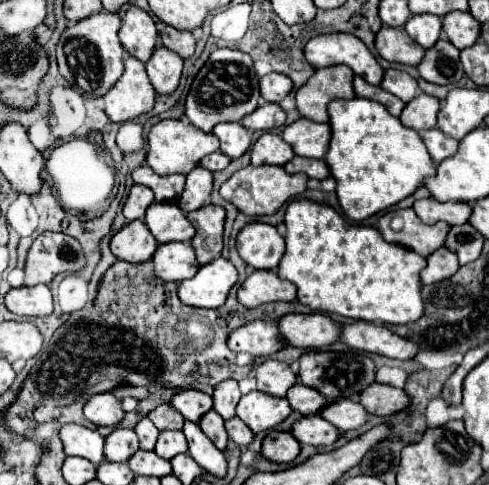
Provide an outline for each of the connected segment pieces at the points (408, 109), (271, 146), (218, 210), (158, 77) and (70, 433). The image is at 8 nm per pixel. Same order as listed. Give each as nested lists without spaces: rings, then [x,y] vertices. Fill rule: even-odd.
[[[420,94],[404,106],[404,110],[400,114],[400,122],[412,130],[428,130],[428,128],[436,126],[438,110],[440,110],[438,98]]]
[[[274,132],[262,134],[256,144],[252,146],[252,166],[262,166],[262,164],[276,164],[284,166],[294,158],[294,152],[290,144],[282,140],[282,136]]]
[[[202,206],[188,214],[188,220],[196,228],[196,236],[192,238],[192,246],[198,258],[198,264],[204,266],[220,256],[222,252],[222,234],[224,234],[224,220],[226,210],[222,206]]]
[[[158,46],[146,64],[146,72],[158,94],[172,94],[180,84],[182,58],[172,50]]]
[[[66,424],[60,430],[60,438],[64,444],[64,452],[68,456],[80,456],[90,460],[92,464],[100,464],[104,460],[104,438],[90,428],[78,424]]]

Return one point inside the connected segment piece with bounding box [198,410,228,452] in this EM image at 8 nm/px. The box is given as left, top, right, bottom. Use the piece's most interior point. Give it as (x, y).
(212, 425)

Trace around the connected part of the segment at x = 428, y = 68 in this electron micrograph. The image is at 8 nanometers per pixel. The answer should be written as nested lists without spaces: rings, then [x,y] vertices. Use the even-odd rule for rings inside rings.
[[[446,38],[438,40],[430,50],[426,50],[426,56],[418,66],[418,72],[426,82],[432,84],[440,86],[458,84],[460,78],[464,76],[460,50],[454,44],[450,44]]]

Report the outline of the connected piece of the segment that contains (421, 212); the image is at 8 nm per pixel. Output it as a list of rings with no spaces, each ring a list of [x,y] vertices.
[[[434,198],[418,200],[414,204],[414,210],[418,218],[426,224],[436,224],[436,222],[448,222],[450,226],[464,224],[468,222],[472,214],[472,204],[466,202],[438,202]]]

